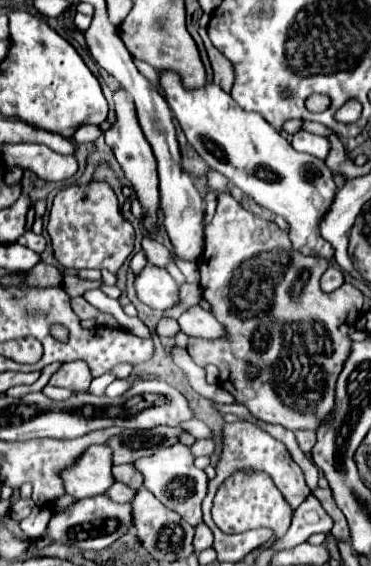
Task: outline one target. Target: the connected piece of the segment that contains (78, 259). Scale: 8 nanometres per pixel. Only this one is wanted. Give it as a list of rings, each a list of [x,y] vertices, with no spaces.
[[[90,182],[88,186],[70,185],[54,198],[46,226],[56,260],[68,270],[108,268],[116,274],[134,252],[134,228],[122,216],[116,194],[106,182]]]

